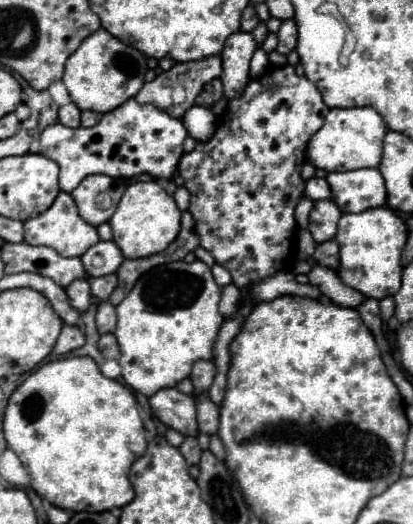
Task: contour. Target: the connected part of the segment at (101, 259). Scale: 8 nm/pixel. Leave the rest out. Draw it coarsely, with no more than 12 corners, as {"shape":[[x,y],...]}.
{"shape":[[114,241],[92,245],[80,259],[88,277],[116,273],[126,257]]}

